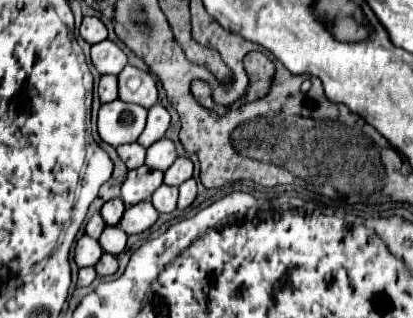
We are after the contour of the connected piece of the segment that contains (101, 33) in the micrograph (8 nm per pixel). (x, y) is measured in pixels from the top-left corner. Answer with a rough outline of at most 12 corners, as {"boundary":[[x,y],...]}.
{"boundary":[[84,17],[80,35],[88,43],[104,41],[106,25],[98,17]]}

